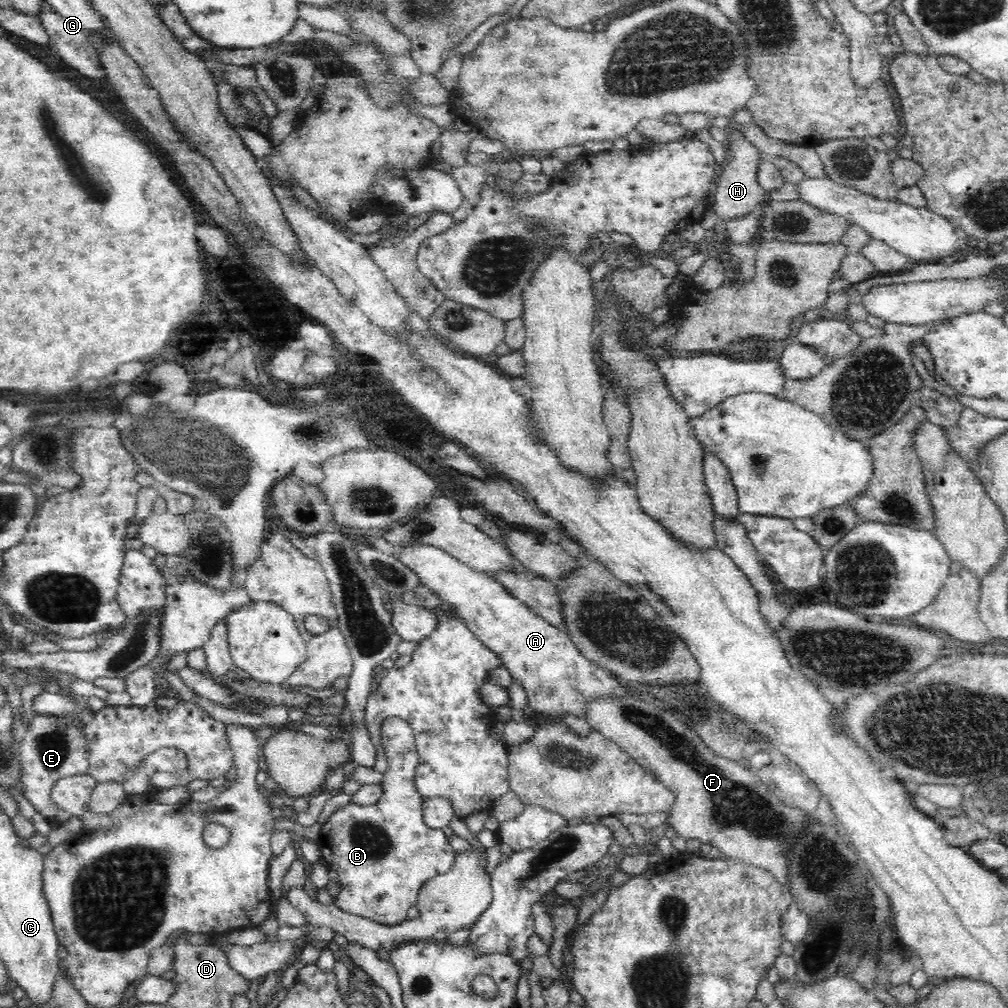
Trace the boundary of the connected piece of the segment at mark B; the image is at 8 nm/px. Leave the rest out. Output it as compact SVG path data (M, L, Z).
M388 717L381 724L381 741L390 768L383 774L383 794L376 804L360 806L348 803L337 808L322 824L317 843L329 870L335 870L341 884L333 903L353 915L362 916L377 923L397 925L406 920L409 908L416 906L418 894L428 880L452 870L457 852L450 846L450 840L442 829L433 829L424 821L424 796L416 787L416 770L419 765L417 748L414 745L412 727L400 717Z

